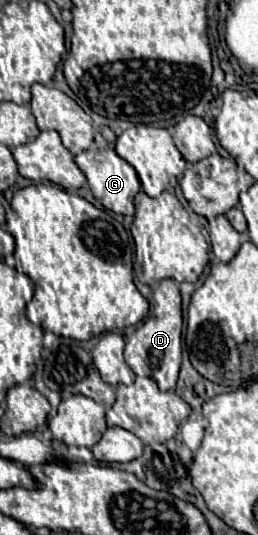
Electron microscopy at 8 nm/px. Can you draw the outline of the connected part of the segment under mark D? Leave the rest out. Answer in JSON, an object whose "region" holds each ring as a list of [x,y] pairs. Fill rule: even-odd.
{"region":[[[174,279],[160,281],[158,289],[154,291],[152,311],[148,319],[142,321],[126,339],[124,359],[136,375],[154,379],[160,391],[172,391],[176,387],[178,369],[182,362],[182,298]]]}

